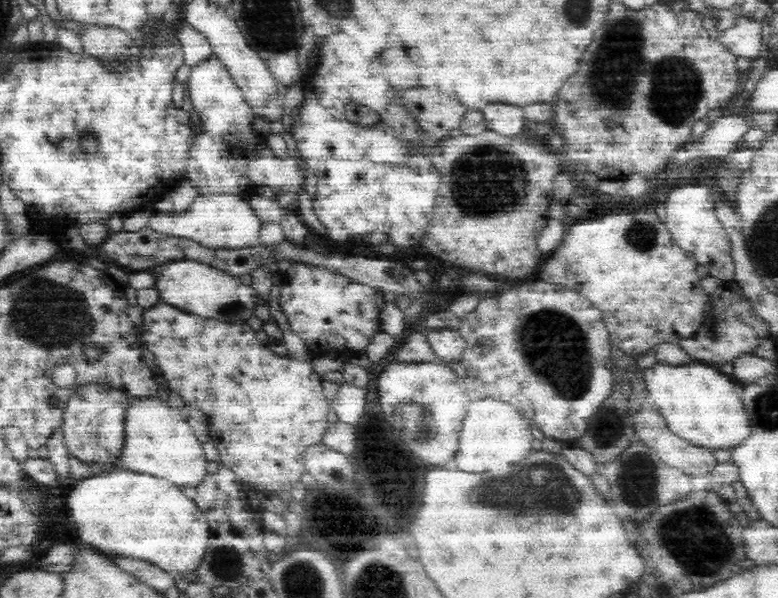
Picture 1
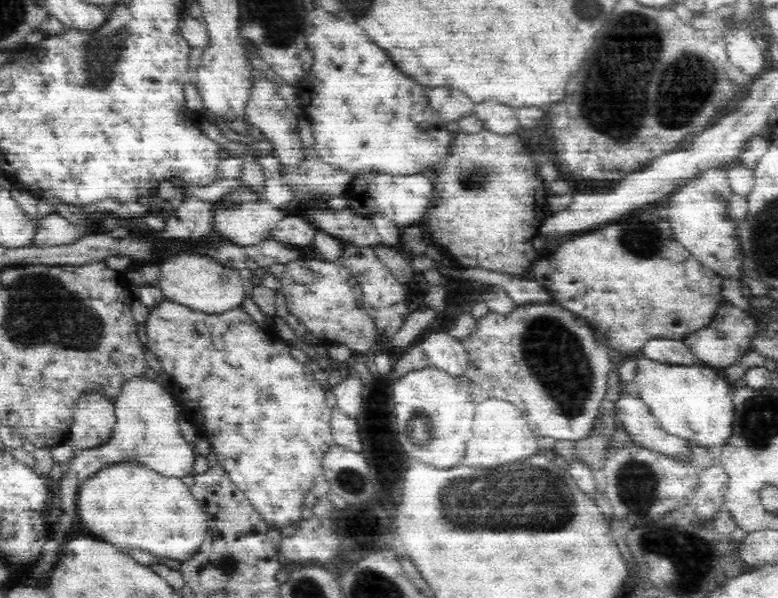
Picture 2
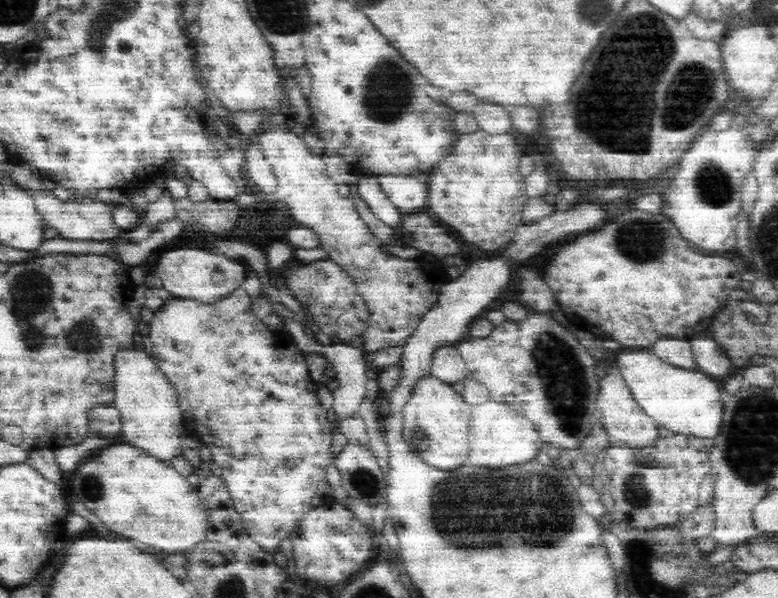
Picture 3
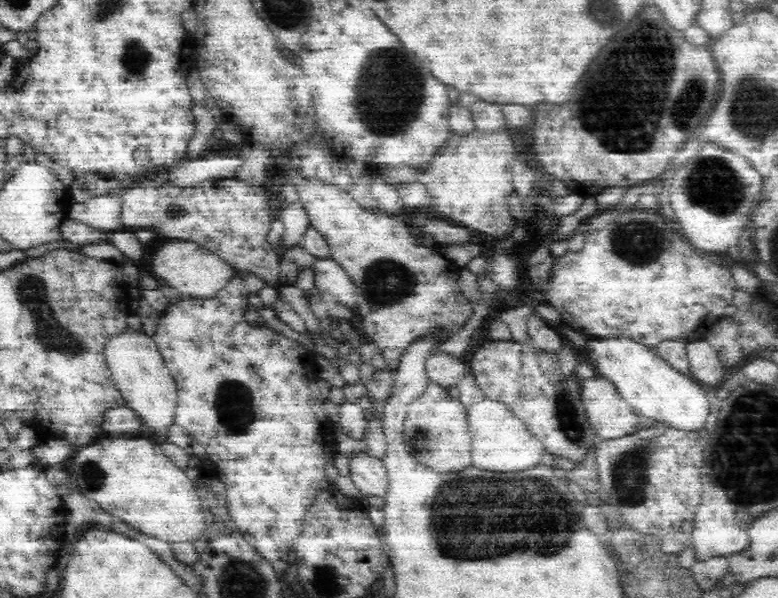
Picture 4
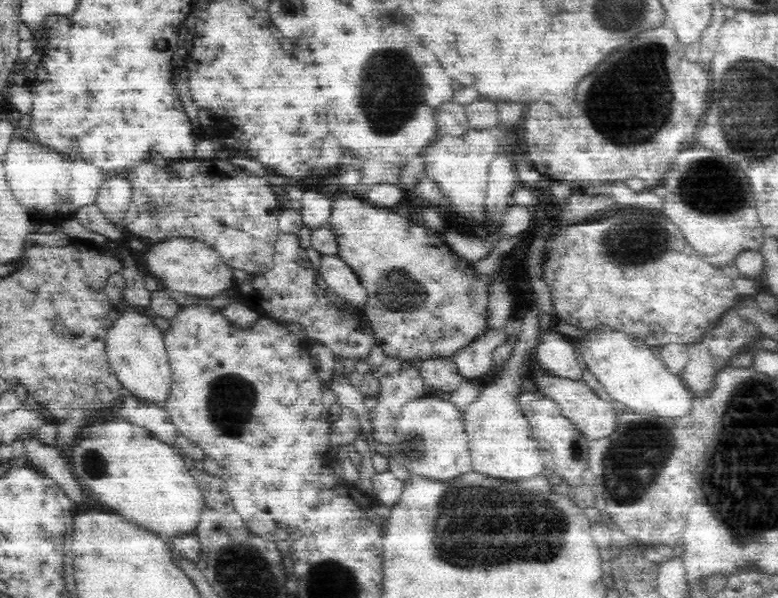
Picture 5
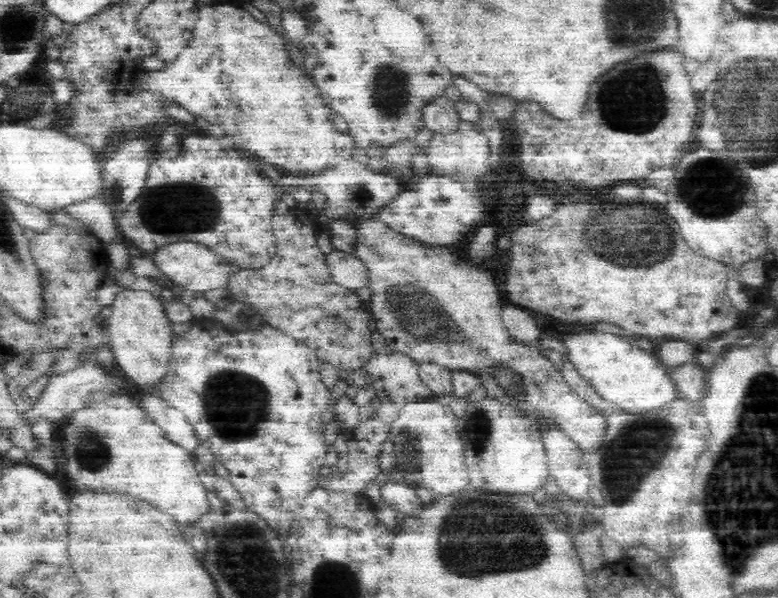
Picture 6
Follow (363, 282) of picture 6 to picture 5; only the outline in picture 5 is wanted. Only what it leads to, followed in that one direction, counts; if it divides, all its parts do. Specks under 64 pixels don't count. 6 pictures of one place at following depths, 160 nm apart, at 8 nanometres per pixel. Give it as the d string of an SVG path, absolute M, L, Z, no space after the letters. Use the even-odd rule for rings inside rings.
M338 254L315 256L318 273L340 299L361 309L366 289L356 271Z

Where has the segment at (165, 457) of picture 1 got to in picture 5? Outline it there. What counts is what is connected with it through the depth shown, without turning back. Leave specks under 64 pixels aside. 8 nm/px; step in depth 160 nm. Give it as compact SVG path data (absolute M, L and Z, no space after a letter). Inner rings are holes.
M126 306L118 318L111 322L105 336L105 351L109 367L123 384L130 398L140 398L163 403L168 396L172 378L171 362L165 341L165 332L154 322L154 316L146 312L149 306Z

